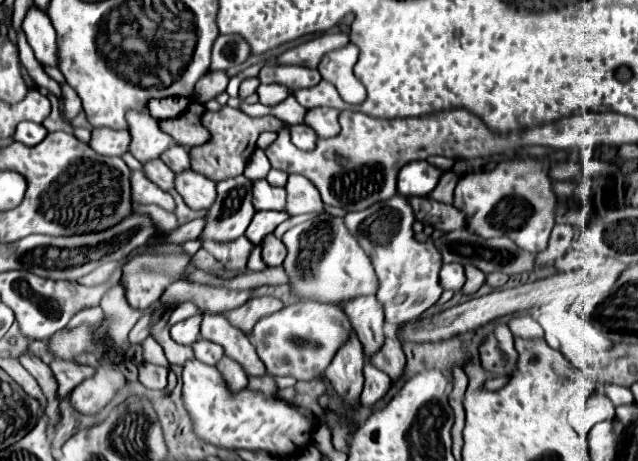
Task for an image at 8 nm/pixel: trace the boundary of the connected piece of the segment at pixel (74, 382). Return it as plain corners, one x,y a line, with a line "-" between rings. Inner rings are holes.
54,360
50,364
50,370
58,382
58,400
60,398
68,398
70,392
86,378
90,378
94,374
94,368
92,366
76,366
76,364
70,364
70,362
64,362
64,360

